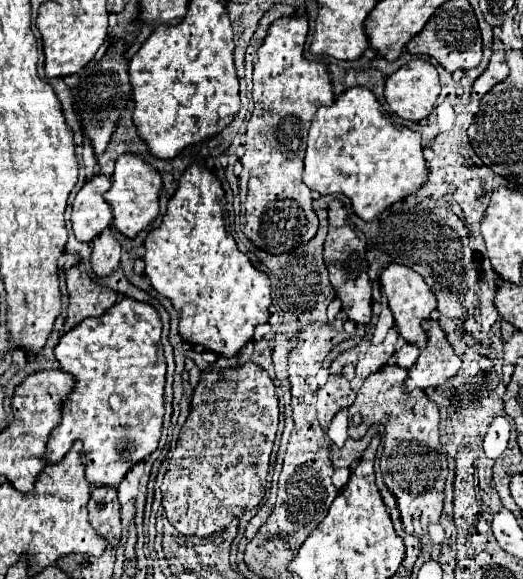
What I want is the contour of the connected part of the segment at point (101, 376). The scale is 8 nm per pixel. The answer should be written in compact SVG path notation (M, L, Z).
M123 297L121 301L117 301L117 305L113 305L111 309L107 309L101 317L97 319L85 319L81 321L79 325L75 325L73 329L69 329L57 343L57 361L61 363L61 369L71 373L75 377L75 389L73 393L65 399L63 403L63 419L61 423L51 431L49 435L49 441L47 441L47 453L45 453L45 459L51 461L51 463L57 463L65 457L65 453L71 449L73 441L75 439L81 439L83 441L83 453L87 457L87 481L91 485L117 485L125 473L137 463L137 461L143 461L147 459L155 449L157 449L157 443L159 443L159 437L161 437L161 423L163 423L163 387L165 387L165 357L163 357L163 345L161 345L161 319L159 319L159 313L153 305L149 303L141 303L137 299L131 299L131 297Z

